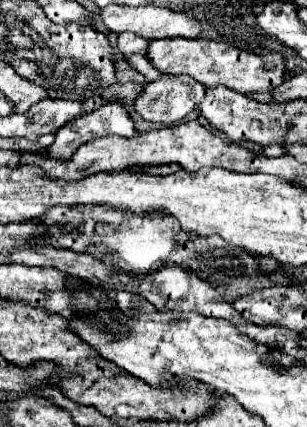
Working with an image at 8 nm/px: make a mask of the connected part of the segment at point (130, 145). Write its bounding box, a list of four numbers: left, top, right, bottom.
[20,122,246,180]

